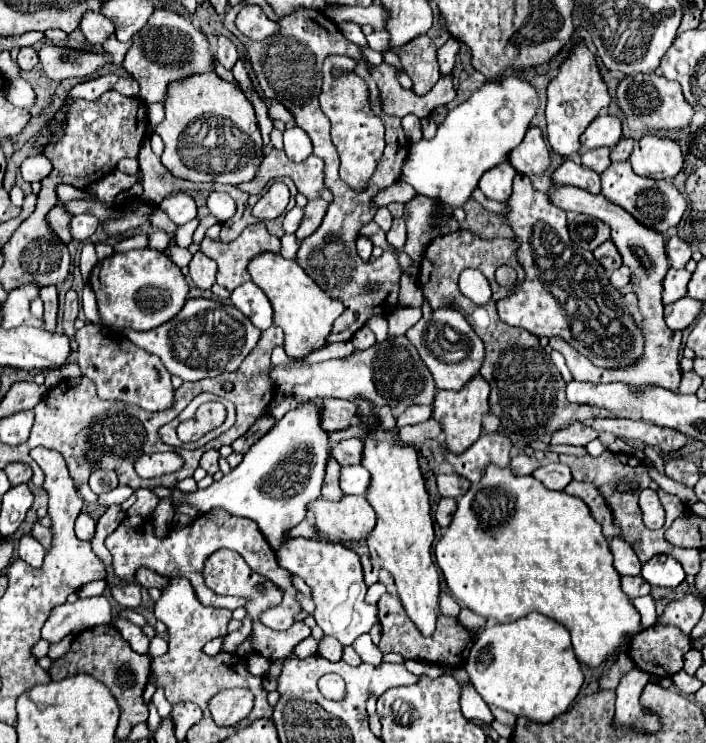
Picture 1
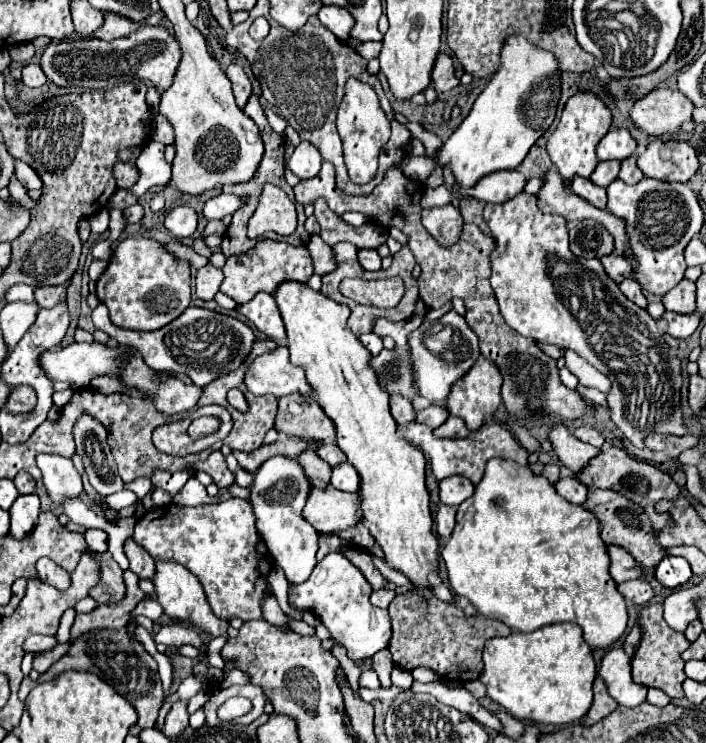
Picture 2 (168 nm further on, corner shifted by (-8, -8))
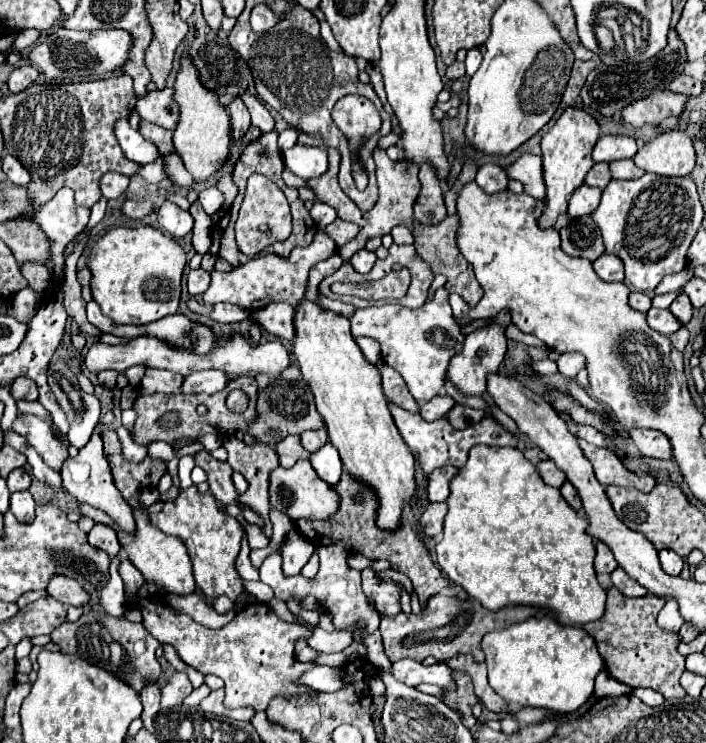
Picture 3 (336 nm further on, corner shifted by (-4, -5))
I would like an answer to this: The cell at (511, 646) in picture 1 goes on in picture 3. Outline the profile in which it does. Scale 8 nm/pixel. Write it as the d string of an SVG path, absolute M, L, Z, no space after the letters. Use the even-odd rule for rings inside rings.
M552 616L526 618L504 630L490 632L482 640L488 664L488 682L504 700L546 708L554 712L576 712L594 692L594 680L604 670L604 660L594 636L578 626L566 626Z

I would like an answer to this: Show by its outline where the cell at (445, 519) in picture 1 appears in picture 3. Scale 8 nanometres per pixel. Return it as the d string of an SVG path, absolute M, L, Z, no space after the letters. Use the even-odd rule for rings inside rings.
M438 502L438 504L430 504L422 518L420 518L420 526L424 530L424 534L436 538L442 532L442 524L444 524L444 516L446 516L446 502Z

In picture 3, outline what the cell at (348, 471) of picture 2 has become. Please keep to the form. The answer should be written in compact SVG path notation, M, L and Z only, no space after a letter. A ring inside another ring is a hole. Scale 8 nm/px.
M326 442L320 450L312 452L310 464L312 464L312 468L316 470L316 474L318 474L324 482L336 484L336 480L340 480L342 460L340 460L336 448L334 448L330 442Z

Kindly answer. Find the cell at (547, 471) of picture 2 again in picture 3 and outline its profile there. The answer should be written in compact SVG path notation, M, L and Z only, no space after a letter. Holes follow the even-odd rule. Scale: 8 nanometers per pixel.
M544 460L544 462L538 462L538 472L542 476L542 480L550 486L556 486L560 488L564 482L566 482L566 474L552 462L552 460Z

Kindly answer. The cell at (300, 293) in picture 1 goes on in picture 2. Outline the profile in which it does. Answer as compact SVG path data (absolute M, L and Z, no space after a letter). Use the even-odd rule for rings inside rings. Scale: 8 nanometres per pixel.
M300 281L280 283L274 299L288 333L290 361L304 369L318 403L336 425L338 447L360 473L364 525L382 547L386 563L406 575L420 595L426 595L430 591L428 575L440 573L438 539L432 533L426 489L426 457L418 447L396 435L388 393L380 389L374 371L368 367L368 351L346 327L350 307L312 291Z

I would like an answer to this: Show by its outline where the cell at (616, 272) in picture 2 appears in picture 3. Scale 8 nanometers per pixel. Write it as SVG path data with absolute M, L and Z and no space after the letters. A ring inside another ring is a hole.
M604 252L598 260L592 262L594 272L606 280L606 282L622 282L624 280L624 266L620 264L620 258L616 254Z

